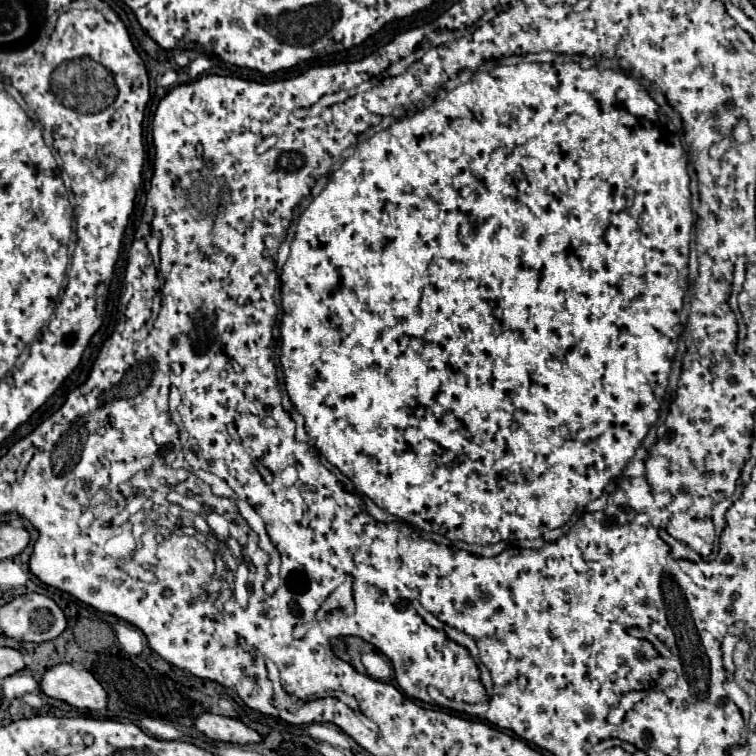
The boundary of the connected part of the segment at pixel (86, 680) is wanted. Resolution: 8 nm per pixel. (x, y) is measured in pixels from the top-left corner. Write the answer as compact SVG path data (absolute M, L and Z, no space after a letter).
M56 664L46 670L40 680L40 690L46 696L68 702L74 708L102 710L108 700L108 694L98 680L88 670L72 664Z

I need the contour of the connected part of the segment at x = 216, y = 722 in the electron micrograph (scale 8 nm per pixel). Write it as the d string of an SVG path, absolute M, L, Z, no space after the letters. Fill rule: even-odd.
M210 712L200 714L194 720L194 726L206 734L212 740L220 742L232 742L232 744L250 744L250 742L262 742L262 736L242 724L240 720L226 718L226 716L216 716Z

